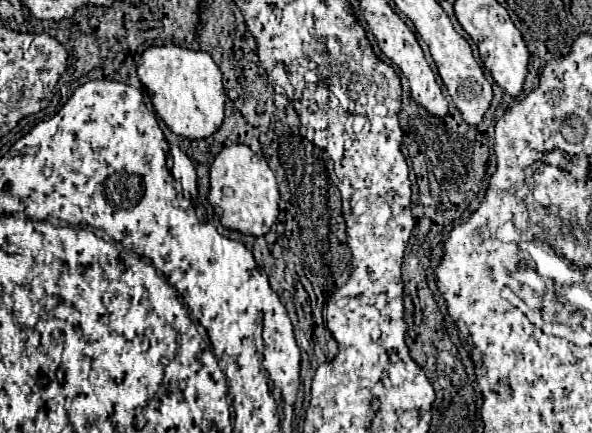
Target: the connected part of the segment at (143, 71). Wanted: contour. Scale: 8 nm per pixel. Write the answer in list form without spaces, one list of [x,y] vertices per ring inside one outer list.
[[[152,46],[144,50],[138,62],[138,78],[152,96],[156,114],[178,136],[206,138],[216,132],[224,120],[224,86],[222,72],[208,52],[180,46]]]

